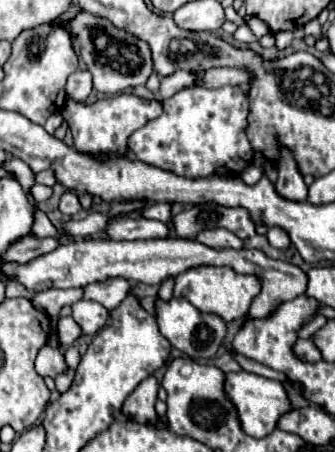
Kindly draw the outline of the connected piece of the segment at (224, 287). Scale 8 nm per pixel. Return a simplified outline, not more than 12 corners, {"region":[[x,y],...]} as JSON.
{"region":[[227,266],[175,276],[173,296],[225,322],[247,316],[261,284]]}

